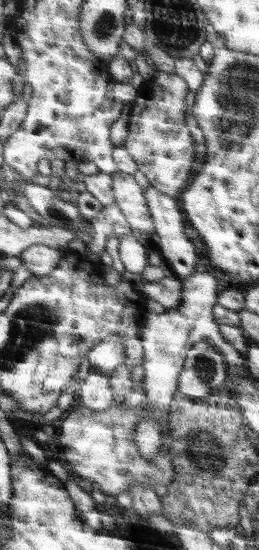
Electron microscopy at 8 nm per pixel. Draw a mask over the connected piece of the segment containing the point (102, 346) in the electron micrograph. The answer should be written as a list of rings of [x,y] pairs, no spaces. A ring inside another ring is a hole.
[[[119,335],[107,337],[91,349],[88,355],[90,368],[98,368],[104,376],[110,378],[112,373],[126,361],[123,341]]]

